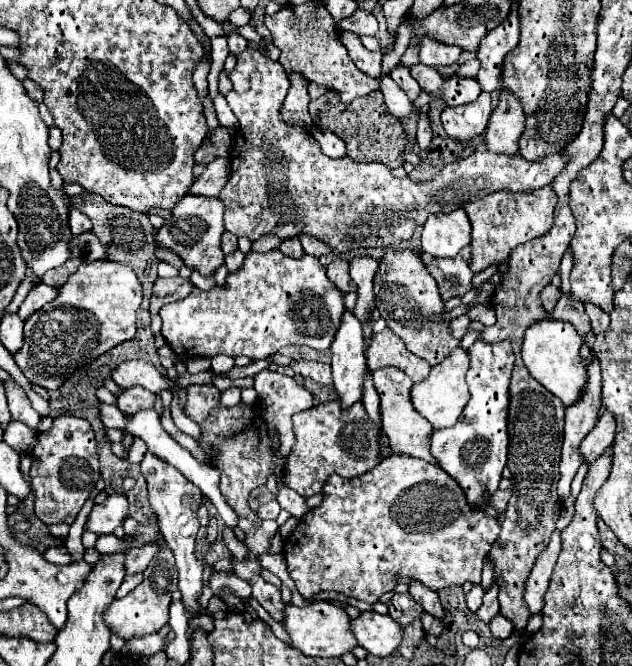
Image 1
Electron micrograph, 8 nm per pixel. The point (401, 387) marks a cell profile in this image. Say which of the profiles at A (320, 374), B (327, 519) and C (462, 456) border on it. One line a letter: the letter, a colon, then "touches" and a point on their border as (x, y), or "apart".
A: apart
B: touches (414, 457)
C: touches (429, 447)

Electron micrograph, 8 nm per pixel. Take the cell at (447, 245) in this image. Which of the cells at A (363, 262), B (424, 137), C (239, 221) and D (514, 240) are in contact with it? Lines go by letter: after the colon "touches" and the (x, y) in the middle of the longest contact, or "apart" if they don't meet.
A: apart
B: apart
C: touches (441, 212)
D: touches (469, 222)

